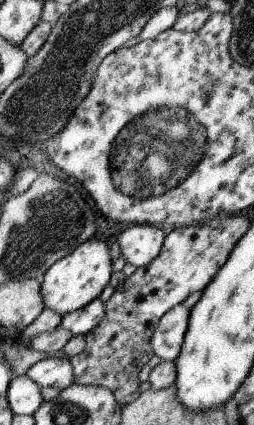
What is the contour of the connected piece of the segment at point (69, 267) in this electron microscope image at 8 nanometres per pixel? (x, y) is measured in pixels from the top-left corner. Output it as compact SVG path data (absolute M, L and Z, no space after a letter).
M91 238L82 242L73 249L73 252L54 262L45 271L43 280L40 282L41 300L44 308L55 312L57 316L65 316L65 314L87 306L107 286L111 276L112 262L109 249L103 241Z

